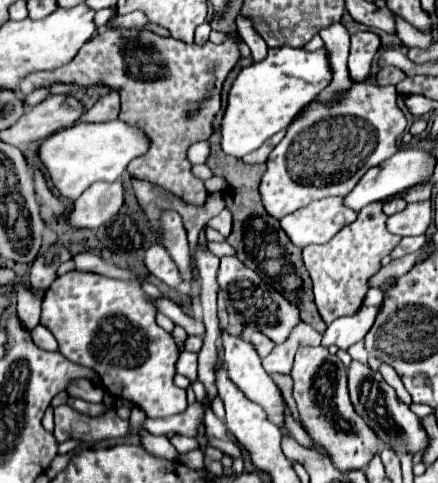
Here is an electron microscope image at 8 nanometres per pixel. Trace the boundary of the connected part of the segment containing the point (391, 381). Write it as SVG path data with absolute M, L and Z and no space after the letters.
M381 364L381 368L379 368L379 372L381 372L381 376L385 378L385 382L389 384L389 386L393 386L395 388L395 392L397 392L397 396L405 402L405 404L411 404L411 396L407 394L407 390L405 390L405 386L403 386L403 382L399 380L399 376L397 376L397 372L391 368L391 366L387 366L387 364Z

